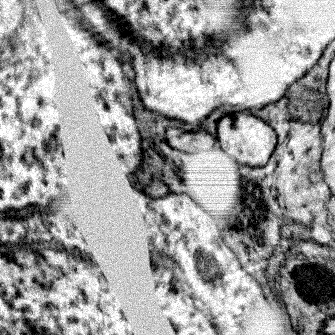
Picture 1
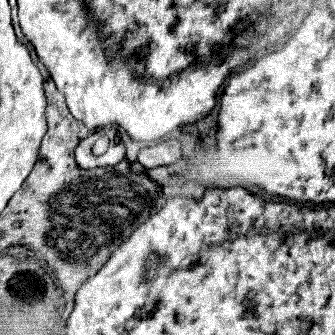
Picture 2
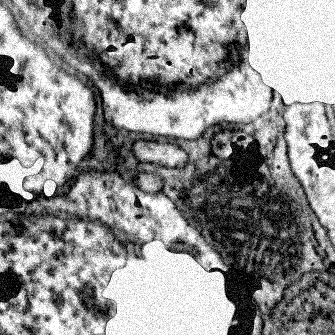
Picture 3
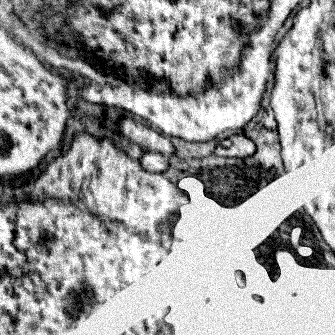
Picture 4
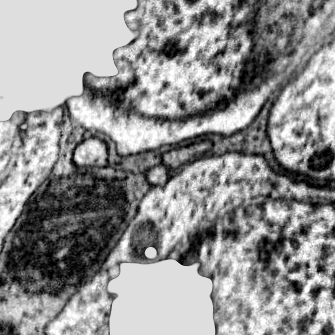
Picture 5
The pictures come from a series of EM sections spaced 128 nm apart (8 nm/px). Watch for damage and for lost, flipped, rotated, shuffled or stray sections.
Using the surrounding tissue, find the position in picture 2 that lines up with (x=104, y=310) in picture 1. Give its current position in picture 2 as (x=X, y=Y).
(x=217, y=305)

